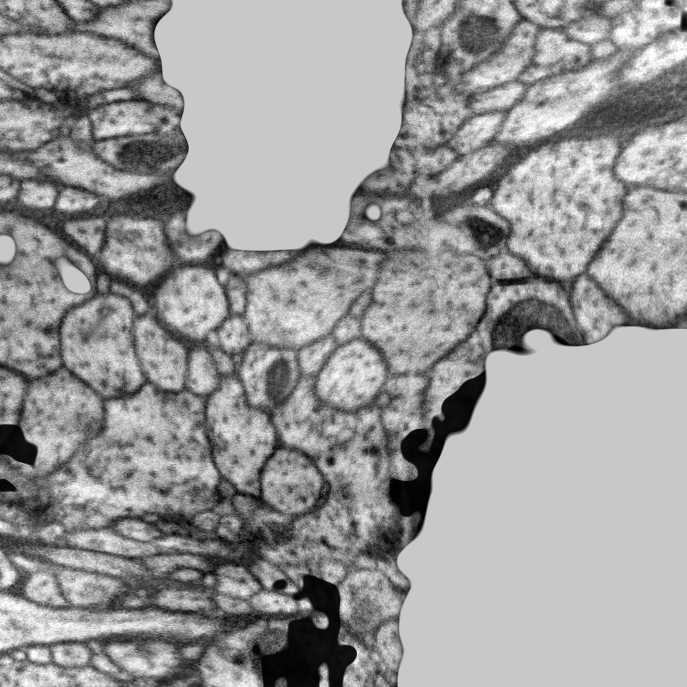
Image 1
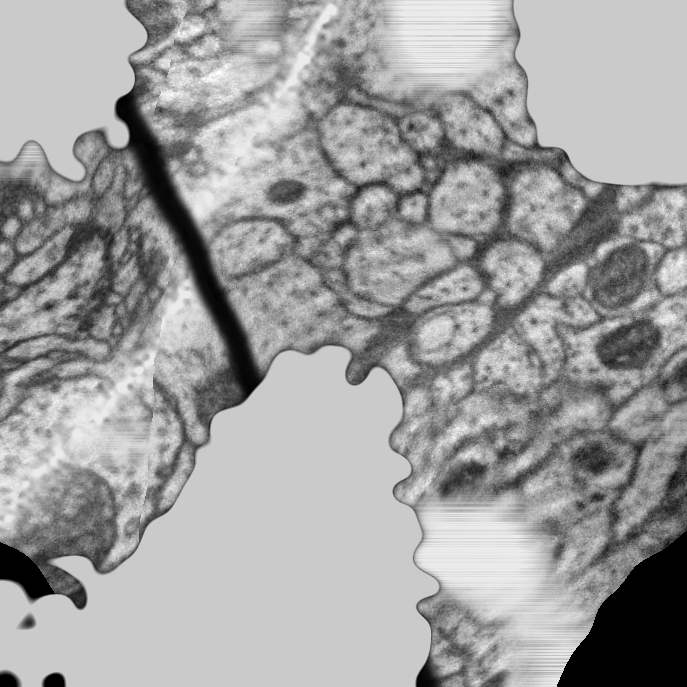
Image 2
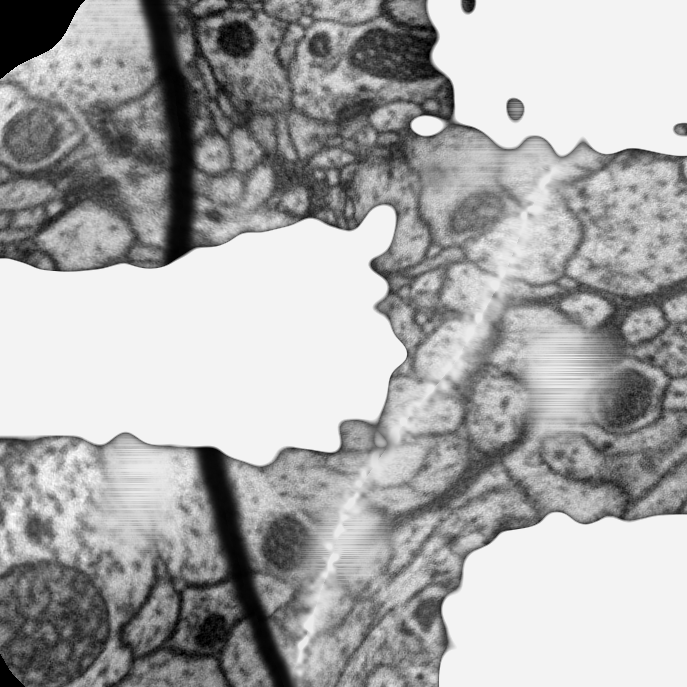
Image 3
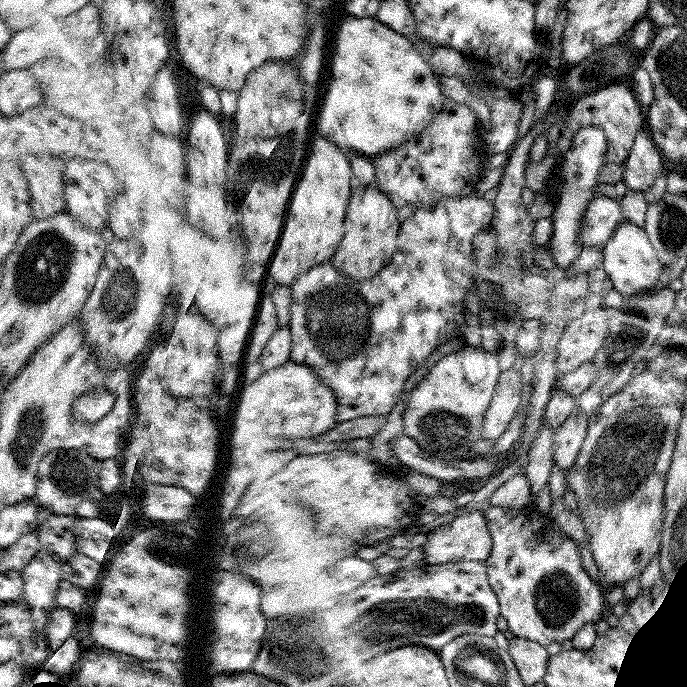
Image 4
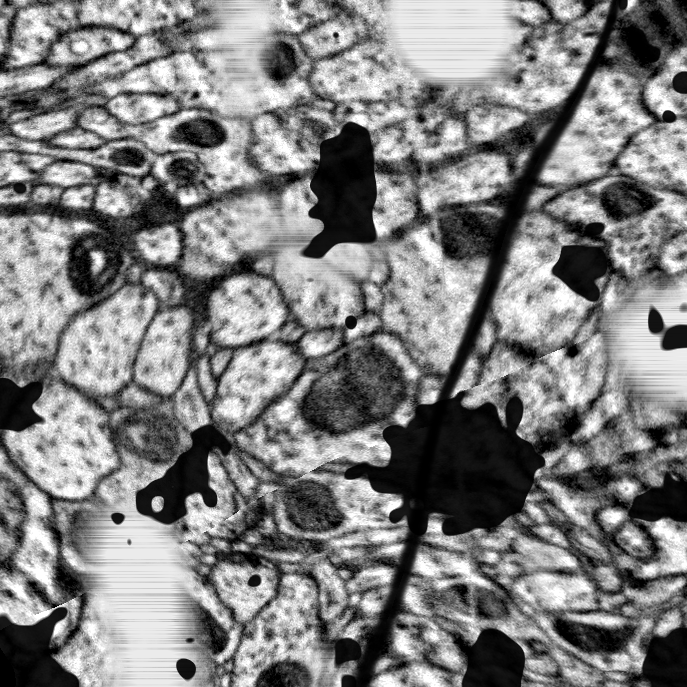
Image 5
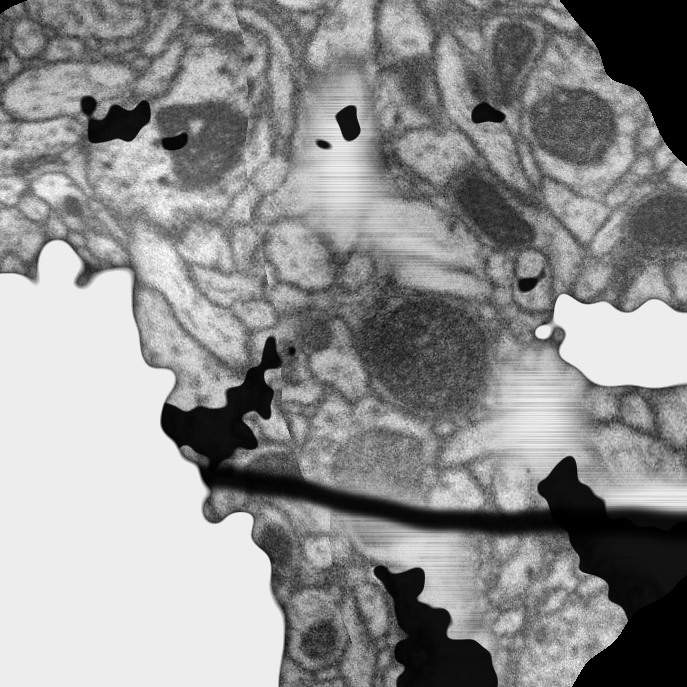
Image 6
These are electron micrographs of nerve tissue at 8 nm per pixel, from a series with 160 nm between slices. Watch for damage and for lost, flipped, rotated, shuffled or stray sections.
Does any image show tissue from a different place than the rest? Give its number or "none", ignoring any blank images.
6

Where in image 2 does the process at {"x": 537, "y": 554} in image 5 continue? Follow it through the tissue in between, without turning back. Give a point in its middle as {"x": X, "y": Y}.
{"x": 27, "y": 271}

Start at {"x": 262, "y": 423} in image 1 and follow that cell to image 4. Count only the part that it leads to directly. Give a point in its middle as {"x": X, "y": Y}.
{"x": 287, "y": 402}

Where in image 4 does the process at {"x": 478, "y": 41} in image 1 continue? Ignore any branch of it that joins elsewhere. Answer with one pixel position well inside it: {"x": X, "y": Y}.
{"x": 18, "y": 88}

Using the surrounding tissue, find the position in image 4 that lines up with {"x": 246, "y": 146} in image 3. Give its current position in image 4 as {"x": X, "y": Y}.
{"x": 532, "y": 494}

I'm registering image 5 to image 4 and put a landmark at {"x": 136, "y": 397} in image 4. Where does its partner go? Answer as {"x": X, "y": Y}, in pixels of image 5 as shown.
{"x": 274, "y": 194}

